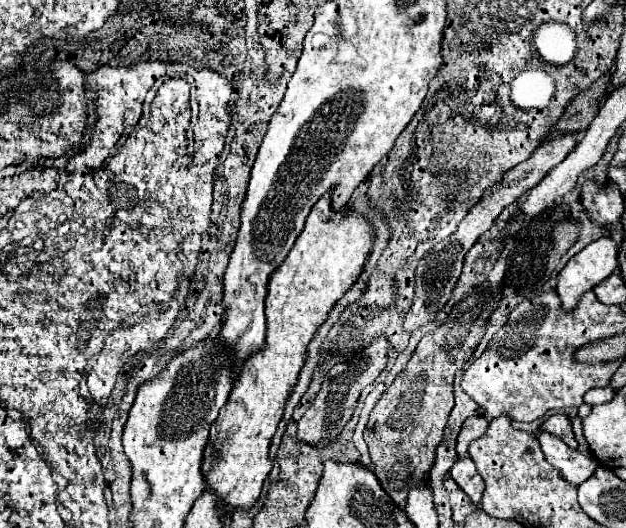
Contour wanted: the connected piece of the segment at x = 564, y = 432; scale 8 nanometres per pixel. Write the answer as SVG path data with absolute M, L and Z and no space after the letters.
M557 413L557 415L549 417L549 419L545 419L543 425L539 427L539 431L551 433L551 435L563 439L563 443L567 443L567 445L577 445L575 437L573 437L573 431L571 431L571 421L563 413Z

